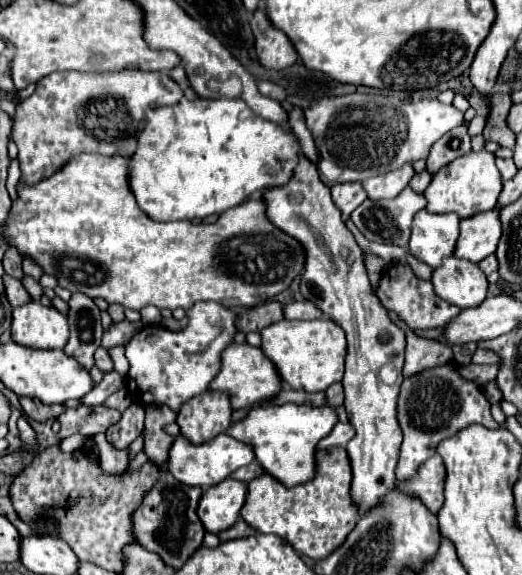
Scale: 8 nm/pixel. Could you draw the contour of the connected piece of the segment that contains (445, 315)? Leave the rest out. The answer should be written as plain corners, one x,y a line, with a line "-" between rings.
390,265
380,279
380,287
378,287
376,295
386,309
396,311
400,315
400,319
404,319
416,331
418,329
444,327
450,319
454,319
460,313
460,309
454,307
452,303
448,303
444,299
438,299
432,285
428,281
418,279
408,265

